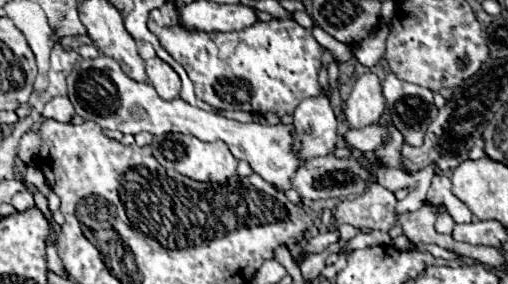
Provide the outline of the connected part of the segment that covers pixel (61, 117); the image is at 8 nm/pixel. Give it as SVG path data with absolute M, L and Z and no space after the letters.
M57 96L57 98L53 98L51 102L47 102L47 106L45 106L45 110L43 110L43 116L67 124L67 122L71 122L71 118L75 116L75 110L73 110L69 98Z

